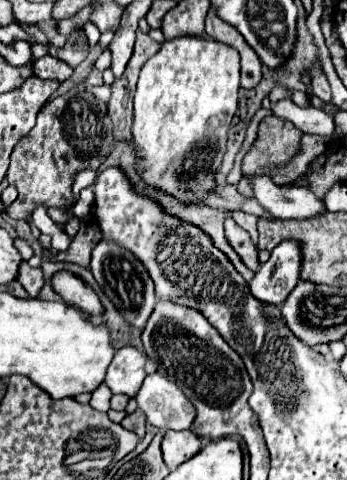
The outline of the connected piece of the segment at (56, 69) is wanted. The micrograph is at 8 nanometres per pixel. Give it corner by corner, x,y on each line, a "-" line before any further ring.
43,56
35,62
35,76
39,78
51,78
51,80
67,80
73,74
73,68
67,66
63,60
53,56

